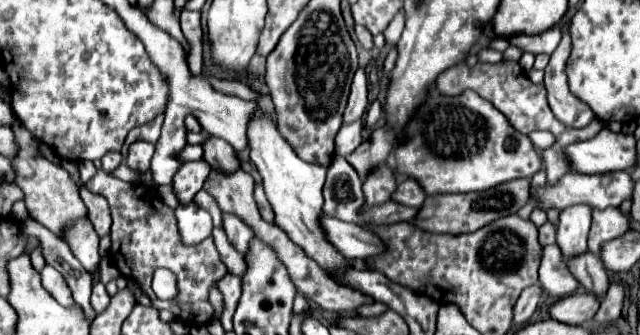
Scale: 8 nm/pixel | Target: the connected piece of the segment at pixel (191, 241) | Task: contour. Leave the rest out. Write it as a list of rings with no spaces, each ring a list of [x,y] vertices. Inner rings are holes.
[[[188,204],[186,208],[178,206],[176,220],[178,220],[178,232],[182,236],[184,246],[200,244],[204,238],[212,234],[210,214],[204,208],[198,208],[196,204]]]

